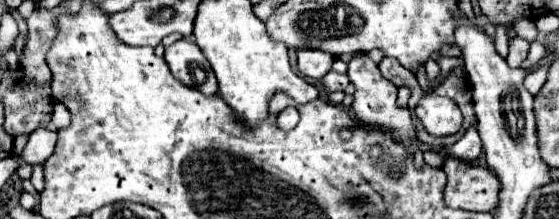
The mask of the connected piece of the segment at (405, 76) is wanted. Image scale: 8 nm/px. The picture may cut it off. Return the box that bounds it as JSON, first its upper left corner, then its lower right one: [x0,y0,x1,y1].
[379,57,423,109]

